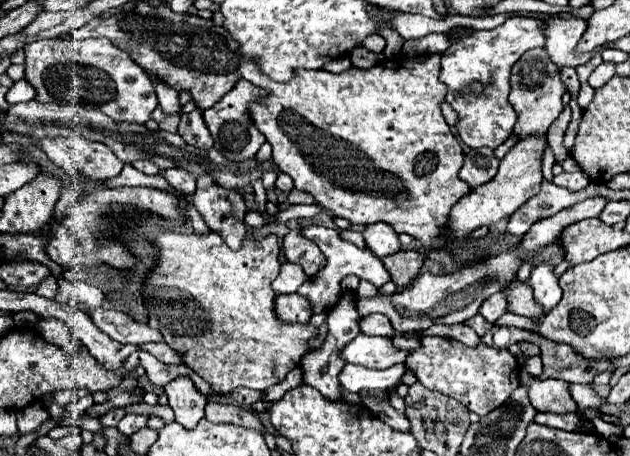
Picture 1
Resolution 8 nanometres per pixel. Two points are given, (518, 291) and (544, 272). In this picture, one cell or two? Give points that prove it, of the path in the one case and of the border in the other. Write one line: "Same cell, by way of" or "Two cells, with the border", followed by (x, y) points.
Two cells, with the border (528, 281), (529, 286), (531, 286), (532, 288), (534, 299), (546, 310), (546, 313)

